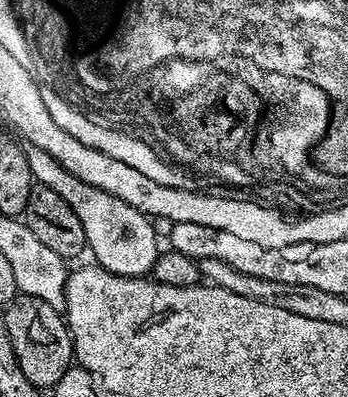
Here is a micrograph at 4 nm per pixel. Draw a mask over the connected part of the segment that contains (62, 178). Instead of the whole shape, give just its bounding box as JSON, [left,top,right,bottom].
[20,140,160,278]

